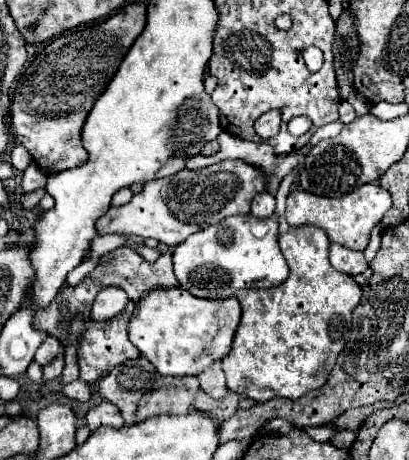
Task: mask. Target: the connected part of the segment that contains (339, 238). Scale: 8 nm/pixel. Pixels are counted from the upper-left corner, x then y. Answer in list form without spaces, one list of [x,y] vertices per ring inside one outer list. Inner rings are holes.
[[[366,184],[342,198],[314,196],[310,192],[296,190],[296,192],[290,192],[286,204],[288,204],[286,220],[292,228],[318,226],[318,228],[326,230],[326,234],[332,242],[338,242],[350,250],[364,250],[370,240],[370,230],[382,220],[386,210],[392,206],[392,198],[390,198],[390,192],[386,192],[382,186]]]

